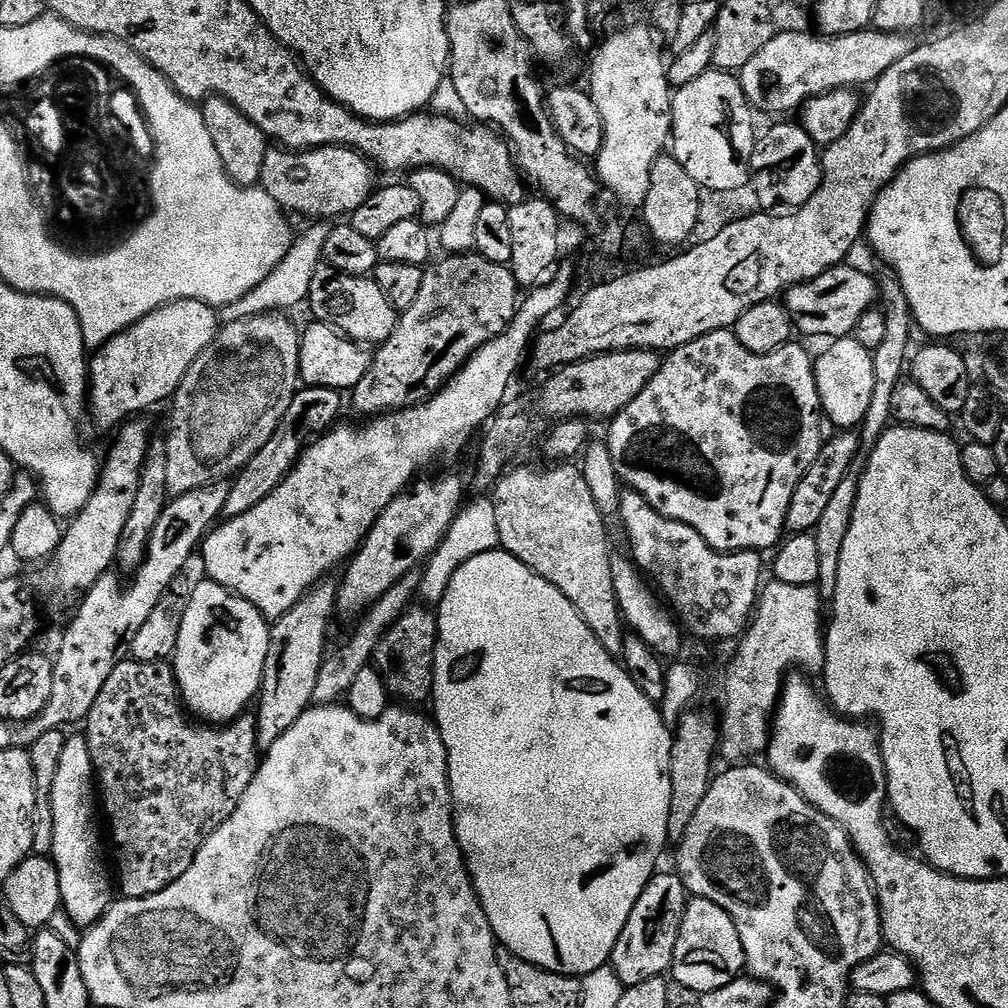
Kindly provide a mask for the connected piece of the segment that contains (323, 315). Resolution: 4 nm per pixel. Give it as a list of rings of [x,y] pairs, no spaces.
[[[319,270],[314,274],[313,282],[310,283],[306,304],[307,307],[312,307],[312,312],[316,315],[313,317],[319,323],[329,324],[330,327],[341,332],[348,339],[356,341],[357,344],[375,345],[376,332],[385,331],[384,320],[392,322],[398,316],[396,309],[390,306],[390,302],[382,294],[382,290],[378,290],[375,279],[368,276],[336,274],[333,275],[333,280],[328,280],[324,284],[324,274]]]

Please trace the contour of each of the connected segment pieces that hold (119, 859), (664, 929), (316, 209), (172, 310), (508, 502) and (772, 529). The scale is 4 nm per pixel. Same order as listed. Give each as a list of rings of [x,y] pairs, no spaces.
[[[129,658],[117,664],[114,674],[110,674],[110,678],[106,678],[106,686],[102,686],[102,694],[98,694],[98,702],[94,702],[94,706],[90,710],[86,727],[88,727],[86,739],[94,776],[98,781],[99,795],[102,797],[102,812],[103,815],[104,812],[108,815],[108,824],[112,827],[112,848],[116,851],[114,880],[118,885],[119,895],[130,900],[137,900],[146,898],[150,894],[158,894],[162,890],[166,890],[166,886],[178,882],[178,878],[182,878],[182,874],[186,874],[186,870],[190,870],[190,866],[194,862],[198,850],[202,850],[206,838],[210,838],[210,834],[214,834],[214,830],[218,830],[218,826],[222,826],[222,822],[226,822],[230,818],[230,814],[234,814],[238,802],[242,802],[242,794],[246,794],[250,782],[260,769],[262,749],[256,737],[255,715],[241,714],[231,724],[223,726],[209,726],[204,722],[193,722],[182,703],[180,686],[176,682],[173,665],[168,662],[158,664],[138,662]]]
[[[660,870],[649,879],[642,898],[634,902],[634,910],[630,910],[630,918],[626,918],[626,926],[612,951],[610,966],[625,988],[638,986],[638,982],[650,982],[650,978],[664,976],[671,969],[689,899],[690,893],[675,871]]]
[[[280,146],[273,147],[262,162],[260,184],[285,213],[297,212],[300,216],[312,216],[310,218],[347,217],[354,210],[358,210],[358,206],[366,202],[366,198],[370,198],[374,190],[374,168],[352,148],[345,148],[339,154],[344,176],[324,176],[328,172],[328,164],[324,161],[323,151],[285,150]]]
[[[175,300],[172,304],[162,306],[138,323],[132,324],[124,332],[119,332],[110,342],[91,353],[88,362],[88,383],[90,385],[90,420],[102,431],[111,433],[125,422],[131,421],[139,412],[160,404],[163,400],[171,401],[180,390],[180,383],[186,378],[190,366],[214,342],[222,323],[217,309],[210,304],[197,300]]]
[[[560,462],[555,466],[548,466],[545,472],[535,472],[532,468],[516,468],[504,473],[499,480],[496,481],[490,492],[490,499],[494,506],[494,515],[498,517],[498,534],[500,535],[500,548],[508,552],[514,558],[518,558],[518,562],[522,562],[529,570],[536,572],[542,578],[546,578],[546,582],[550,582],[557,588],[565,598],[574,606],[574,610],[578,610],[578,614],[586,622],[586,626],[590,626],[590,630],[594,634],[594,638],[598,638],[598,642],[602,642],[602,646],[606,651],[617,658],[624,655],[624,637],[626,635],[626,625],[620,614],[620,603],[616,600],[614,594],[614,574],[612,573],[613,549],[608,549],[608,528],[606,525],[606,517],[598,510],[598,506],[594,500],[594,495],[590,494],[590,489],[586,484],[586,478],[583,477],[581,469],[572,462]]]
[[[725,330],[711,332],[686,346],[672,349],[667,359],[661,363],[658,374],[654,374],[654,378],[646,386],[646,390],[642,390],[642,394],[638,394],[638,398],[634,398],[634,402],[630,402],[630,406],[623,408],[611,421],[612,429],[606,435],[606,441],[621,485],[627,486],[631,491],[639,492],[640,497],[651,508],[658,510],[658,514],[698,530],[698,534],[702,534],[702,538],[706,538],[706,542],[716,552],[760,552],[765,550],[764,548],[775,549],[786,532],[787,511],[795,487],[818,457],[822,445],[822,437],[820,438],[822,409],[819,388],[816,385],[814,356],[796,343],[784,344],[770,354],[754,354],[746,350],[742,342],[738,342],[735,331]]]

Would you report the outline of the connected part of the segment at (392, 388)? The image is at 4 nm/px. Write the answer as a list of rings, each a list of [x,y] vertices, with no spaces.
[[[448,254],[443,258],[445,260],[437,259],[424,268],[422,287],[418,290],[418,298],[414,298],[414,306],[399,313],[394,324],[396,329],[392,333],[389,331],[388,341],[375,349],[377,352],[372,356],[366,378],[351,389],[352,404],[361,412],[361,417],[375,418],[424,403],[440,391],[481,346],[501,336],[516,316],[518,285],[509,265],[490,262],[479,254]]]

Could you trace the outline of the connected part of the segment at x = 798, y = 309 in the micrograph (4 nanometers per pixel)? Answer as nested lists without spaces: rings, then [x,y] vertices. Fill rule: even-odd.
[[[847,263],[818,274],[818,278],[805,284],[795,284],[786,293],[786,307],[795,331],[804,336],[830,336],[848,338],[856,331],[858,318],[864,312],[873,311],[878,300],[878,284],[860,268],[848,268]]]

